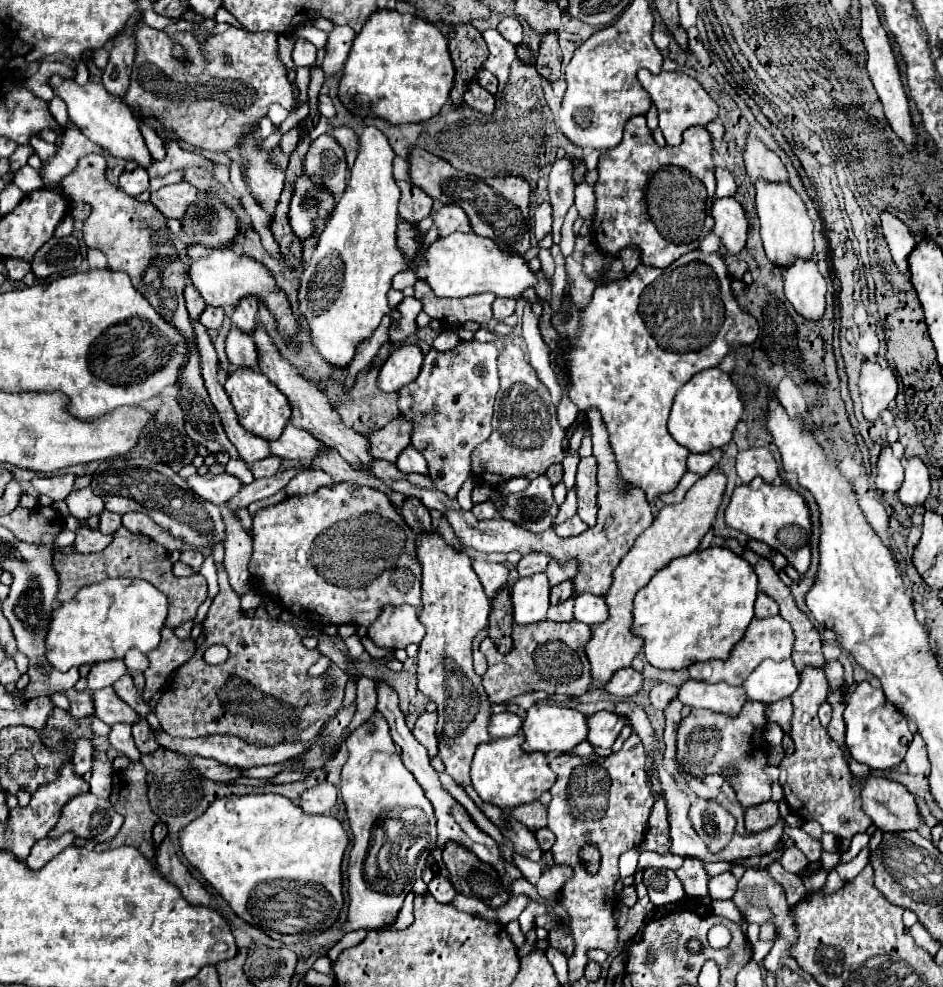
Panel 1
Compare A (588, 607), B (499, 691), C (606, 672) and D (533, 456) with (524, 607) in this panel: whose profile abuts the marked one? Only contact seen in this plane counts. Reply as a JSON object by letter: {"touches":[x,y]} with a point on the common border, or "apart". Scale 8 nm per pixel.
{"A":"apart","B":{"touches":[530,623]},"C":"apart","D":"apart"}

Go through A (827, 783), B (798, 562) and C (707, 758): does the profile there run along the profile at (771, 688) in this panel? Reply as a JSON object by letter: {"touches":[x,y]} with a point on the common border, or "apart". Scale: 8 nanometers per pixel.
{"A":{"touches":[797,687]},"B":"apart","C":{"touches":[758,701]}}

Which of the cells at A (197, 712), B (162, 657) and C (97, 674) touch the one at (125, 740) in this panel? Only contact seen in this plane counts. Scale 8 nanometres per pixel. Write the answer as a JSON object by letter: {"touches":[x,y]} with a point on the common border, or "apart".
{"A":"apart","B":"apart","C":"apart"}

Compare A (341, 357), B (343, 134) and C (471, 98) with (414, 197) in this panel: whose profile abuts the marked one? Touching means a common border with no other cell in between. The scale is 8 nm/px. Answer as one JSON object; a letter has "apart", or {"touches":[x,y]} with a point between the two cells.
{"A":{"touches":[399,198]},"B":"apart","C":"apart"}

